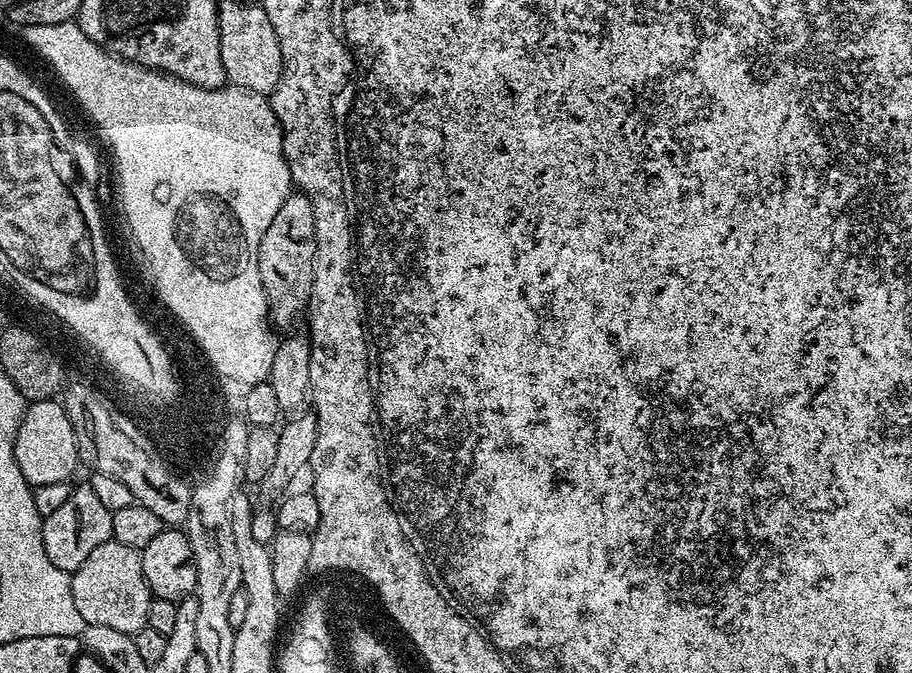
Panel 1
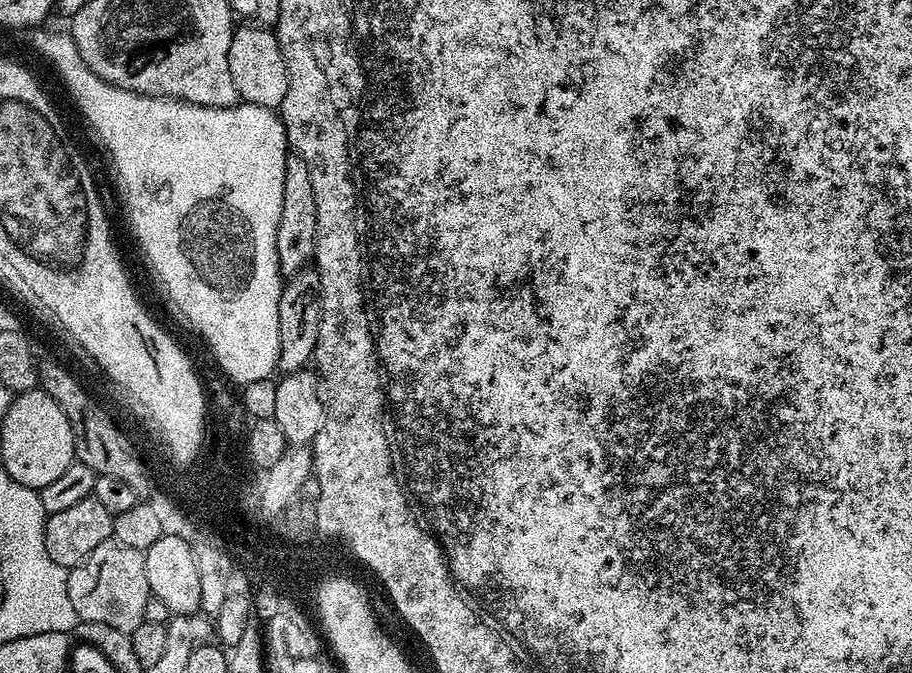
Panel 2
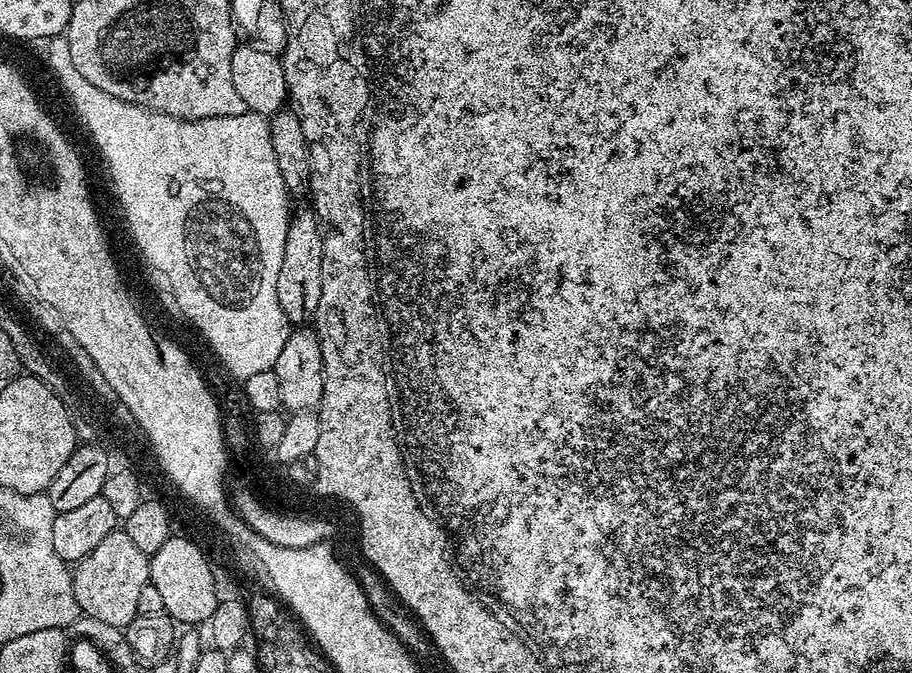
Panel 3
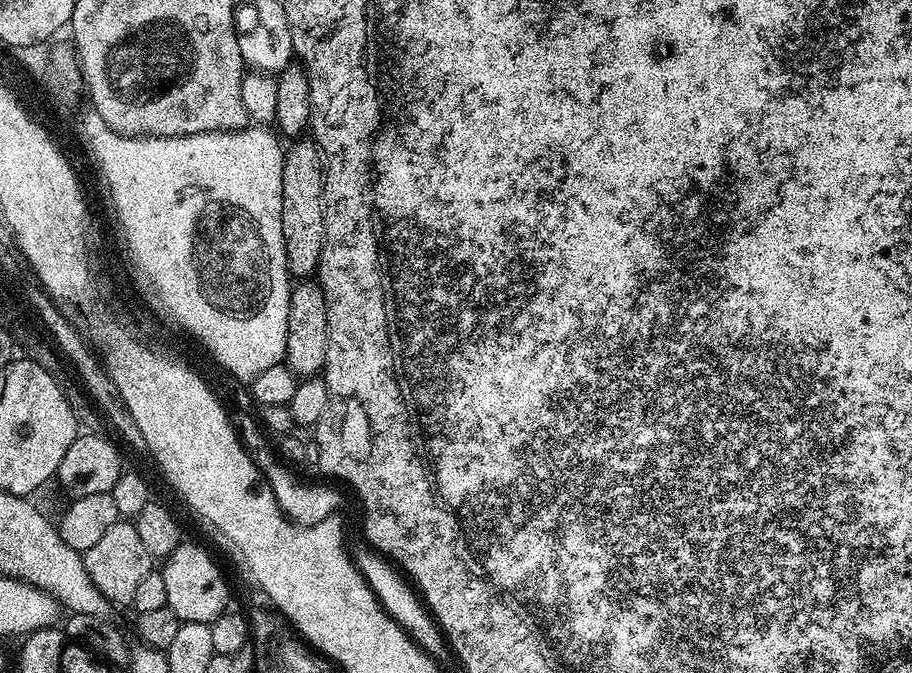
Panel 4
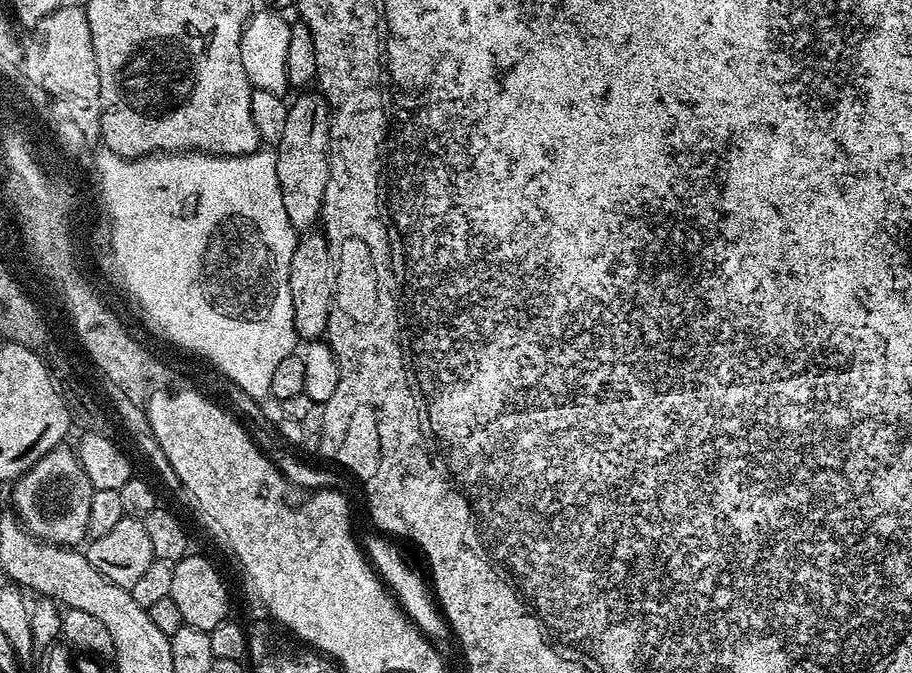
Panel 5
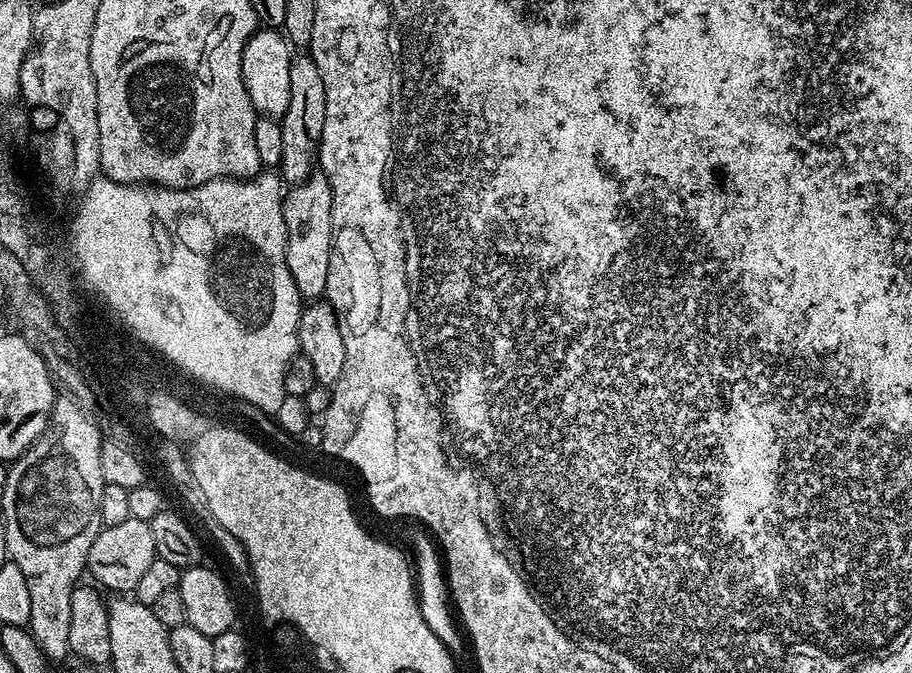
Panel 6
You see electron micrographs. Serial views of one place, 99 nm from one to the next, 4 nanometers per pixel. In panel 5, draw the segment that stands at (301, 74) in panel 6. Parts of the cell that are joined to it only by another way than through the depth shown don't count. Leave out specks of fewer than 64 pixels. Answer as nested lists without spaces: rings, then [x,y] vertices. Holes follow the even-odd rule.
[[[304,90],[295,101],[289,103],[286,114],[286,131],[282,133],[280,143],[275,145],[276,169],[278,170],[278,186],[282,190],[282,206],[286,209],[286,218],[290,218],[290,226],[297,233],[309,231],[312,223],[319,221],[324,207],[326,182],[328,181],[328,121],[330,113],[323,92],[319,90]]]

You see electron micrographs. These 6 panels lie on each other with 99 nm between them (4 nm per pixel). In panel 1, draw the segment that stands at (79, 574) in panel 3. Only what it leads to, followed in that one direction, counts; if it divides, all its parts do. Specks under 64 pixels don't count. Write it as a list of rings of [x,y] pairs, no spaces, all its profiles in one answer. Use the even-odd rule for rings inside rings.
[[[110,539],[98,550],[93,550],[90,558],[78,566],[78,570],[71,573],[74,606],[78,606],[78,614],[82,614],[85,624],[94,626],[110,626],[113,630],[122,630],[135,634],[148,627],[148,611],[150,602],[154,599],[150,586],[146,582],[146,574],[142,574],[142,558],[137,549],[122,546],[122,542]]]

